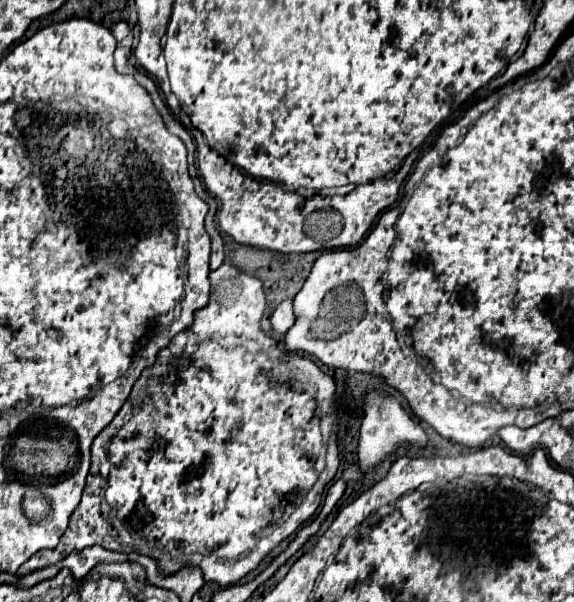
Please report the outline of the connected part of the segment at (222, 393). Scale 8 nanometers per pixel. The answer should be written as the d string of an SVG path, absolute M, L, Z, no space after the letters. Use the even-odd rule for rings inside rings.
M180 333L180 335L174 337L174 341L172 341L164 351L162 351L162 355L160 355L160 363L156 365L156 369L168 369L168 371L162 375L160 381L152 381L152 383L148 385L148 393L150 393L152 399L148 399L148 403L142 403L142 407L138 407L138 409L134 411L132 419L130 419L126 425L124 425L124 413L126 413L126 409L122 409L122 411L116 415L116 419L94 439L94 443L92 443L92 467L90 467L90 473L88 473L88 479L86 479L86 487L84 487L80 505L76 507L74 515L70 517L70 525L68 525L68 529L64 531L64 535L62 535L58 547L46 549L46 551L38 551L38 555L32 555L32 559L26 561L26 563L18 569L18 575L26 575L26 573L30 573L30 571L34 571L34 569L42 569L42 567L46 567L46 565L58 563L58 561L64 559L66 555L70 555L70 553L74 553L74 551L82 551L82 549L92 547L92 545L102 545L102 547L106 547L106 549L116 549L116 551L132 551L132 547L124 547L124 545L118 541L118 531L112 527L110 519L104 517L102 507L100 507L100 503L102 503L102 485L106 485L106 469L110 467L110 465L108 465L108 443L100 443L100 437L114 437L114 435L116 435L116 437L112 439L112 443L110 443L110 461L112 461L112 467L110 467L110 477L108 477L108 487L106 487L106 501L112 505L112 509L118 511L118 517L124 519L124 517L136 515L136 519L142 523L142 533L144 533L148 539L156 539L156 541L158 541L164 549L168 549L172 555L176 555L176 553L182 549L182 551L186 551L186 553L200 551L202 555L212 555L212 553L214 553L216 557L234 559L234 561L224 561L224 559L222 559L222 561L218 561L218 559L214 561L214 557L206 557L206 567L204 567L204 563L202 563L202 571L206 573L206 579L218 581L220 585L234 585L234 583L238 583L246 573L250 573L250 571L262 561L262 557L264 557L272 547L276 547L284 537L288 537L290 533L294 533L294 531L300 527L300 523L304 523L308 517L312 517L314 511L318 509L320 499L322 499L322 491L324 491L324 487L326 487L328 483L322 483L322 479L318 479L318 475L320 475L322 469L324 469L324 453L326 453L326 447L324 447L324 443L322 443L320 419L316 417L316 403L319 408L331 408L331 405L333 408L336 408L336 386L333 378L322 372L316 373L318 366L310 359L302 359L302 357L290 355L290 353L286 353L284 349L280 349L280 347L276 345L276 341L274 341L272 337L268 337L266 333L264 333L264 341L262 341L260 347L258 347L258 343L252 343L252 341L250 341L248 345L238 345L238 347L234 347L234 349L226 349L226 347L222 347L222 345L216 343L216 341L202 341L200 345L194 345L192 339L190 339L186 333ZM286 511L294 511L294 513L292 513L282 525L278 525L270 535L266 535L268 527L274 525L274 523L278 523L280 519L284 519L284 513L286 513Z

